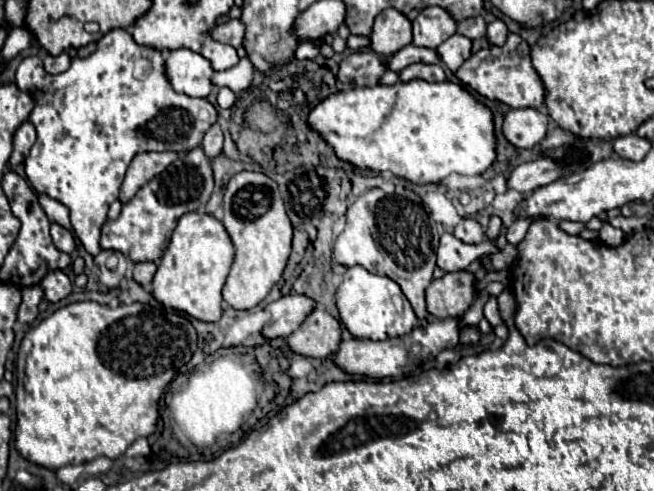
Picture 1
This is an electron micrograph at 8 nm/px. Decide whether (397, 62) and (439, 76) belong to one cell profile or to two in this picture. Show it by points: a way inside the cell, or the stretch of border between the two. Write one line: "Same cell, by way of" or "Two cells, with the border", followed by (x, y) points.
Two cells, with the border (399, 73), (404, 68), (406, 68), (406, 66), (410, 66), (410, 64), (442, 64)

